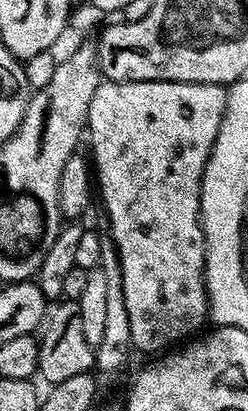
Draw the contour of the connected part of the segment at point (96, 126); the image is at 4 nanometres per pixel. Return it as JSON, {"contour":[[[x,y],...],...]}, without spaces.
{"contour":[[[101,80],[94,99],[90,99],[90,111],[86,126],[87,140],[92,140],[91,164],[94,166],[94,181],[98,186],[98,197],[104,200],[104,213],[108,216],[107,232],[116,244],[118,259],[122,267],[122,295],[126,295],[126,315],[130,315],[130,335],[132,348],[148,355],[160,355],[189,340],[205,328],[204,320],[210,317],[208,290],[204,287],[204,248],[203,240],[198,239],[198,194],[200,181],[204,178],[204,165],[216,142],[218,131],[228,102],[228,89],[223,85],[194,83],[193,81],[109,81]]]}

